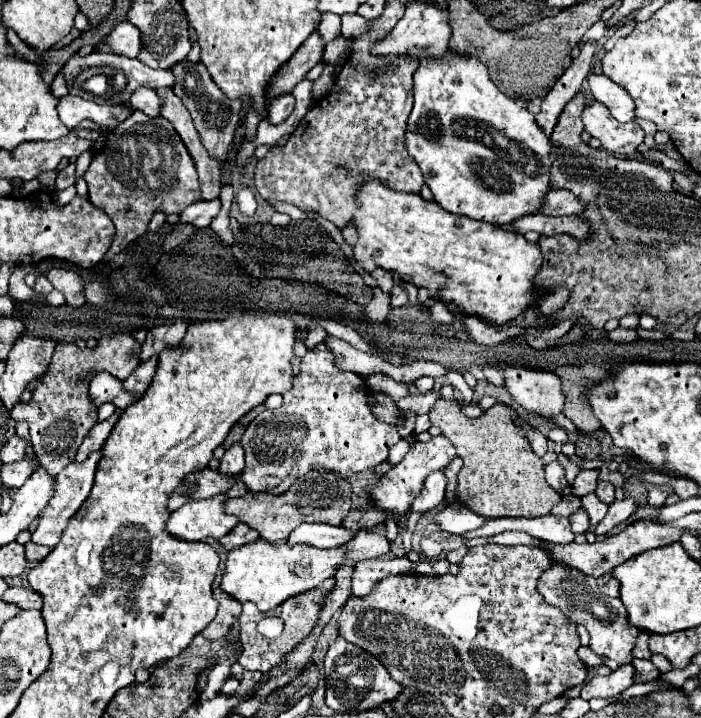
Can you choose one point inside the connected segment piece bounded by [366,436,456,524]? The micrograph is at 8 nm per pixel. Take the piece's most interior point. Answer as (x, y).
(394, 493)

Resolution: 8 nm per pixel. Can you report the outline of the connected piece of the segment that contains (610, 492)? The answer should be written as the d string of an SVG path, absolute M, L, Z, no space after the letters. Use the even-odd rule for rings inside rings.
M598 480L596 496L598 496L604 504L612 504L612 502L614 502L614 486L612 486L610 482L602 482L602 480Z

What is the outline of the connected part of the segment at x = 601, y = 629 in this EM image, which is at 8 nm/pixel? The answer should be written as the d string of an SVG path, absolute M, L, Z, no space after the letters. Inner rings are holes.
M554 564L550 570L546 570L540 576L538 590L548 600L548 604L554 604L560 608L574 624L582 624L590 632L590 648L598 656L606 656L610 660L616 660L618 664L628 664L632 662L632 648L636 644L638 630L628 624L628 612L624 604L618 598L610 598L600 592L596 580L592 576L582 574L576 568L568 566L558 566ZM570 598L570 604L568 604Z

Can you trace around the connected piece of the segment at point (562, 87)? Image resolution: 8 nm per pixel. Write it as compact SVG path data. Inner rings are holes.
M584 44L580 48L580 56L572 60L572 66L560 76L560 80L542 100L542 112L536 114L536 122L546 136L552 134L564 106L580 92L584 78L590 74L594 54L596 54L596 44Z

